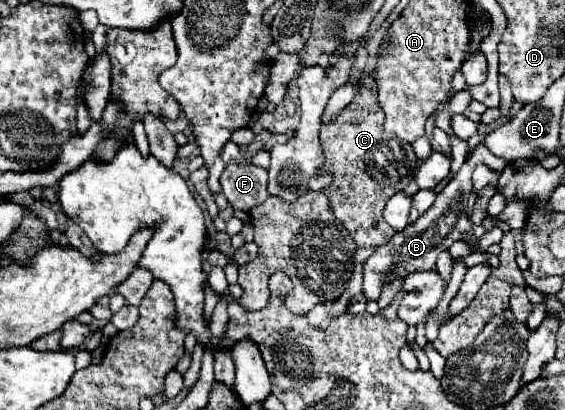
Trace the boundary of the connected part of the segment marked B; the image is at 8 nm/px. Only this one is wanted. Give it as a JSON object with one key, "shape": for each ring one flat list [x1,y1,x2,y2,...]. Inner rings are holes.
{"shape":[[484,142,476,144,472,148,472,154,466,158,462,168,458,170,458,174,438,194,436,202,416,222,408,224,402,232,396,232,386,244,376,246,374,254,362,264,364,296,366,296,366,300,378,300,380,286,384,282,392,282,394,278,412,274,412,270,430,270,436,264,438,252,444,250,444,248,450,248,452,242,464,240,464,242,472,242,474,244,472,222,466,218,464,208,466,208,466,200,468,200,470,190,472,190,472,172,476,170,478,164,486,164,492,170,504,170,504,166,508,162,504,162,502,158,492,156,492,152,484,146],[468,224,470,224,470,238,468,238]]}

